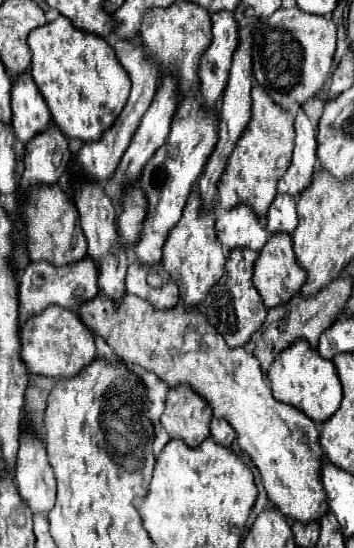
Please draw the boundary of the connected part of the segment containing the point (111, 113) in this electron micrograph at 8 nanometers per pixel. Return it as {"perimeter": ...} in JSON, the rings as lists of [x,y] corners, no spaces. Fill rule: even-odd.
{"perimeter":[[[59,16],[29,34],[29,48],[33,54],[31,74],[39,86],[53,122],[65,138],[95,142],[115,122],[129,98],[129,78],[119,66],[113,48],[105,38],[79,32],[71,20]]]}

